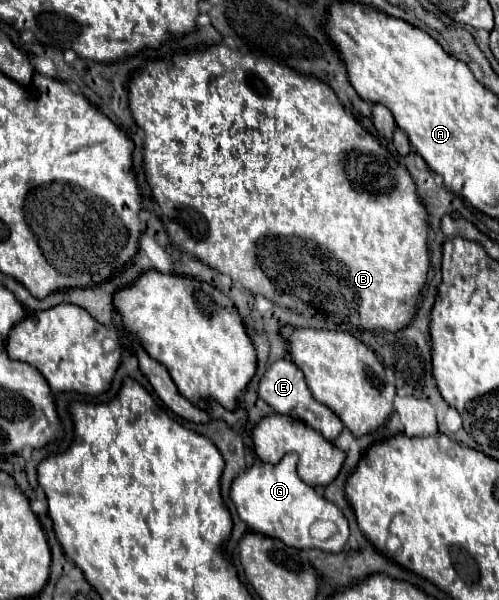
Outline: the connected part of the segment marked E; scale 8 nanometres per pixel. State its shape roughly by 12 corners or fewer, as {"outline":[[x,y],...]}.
{"outline":[[272,362],[258,396],[334,442],[342,420],[316,402],[302,372]]}

